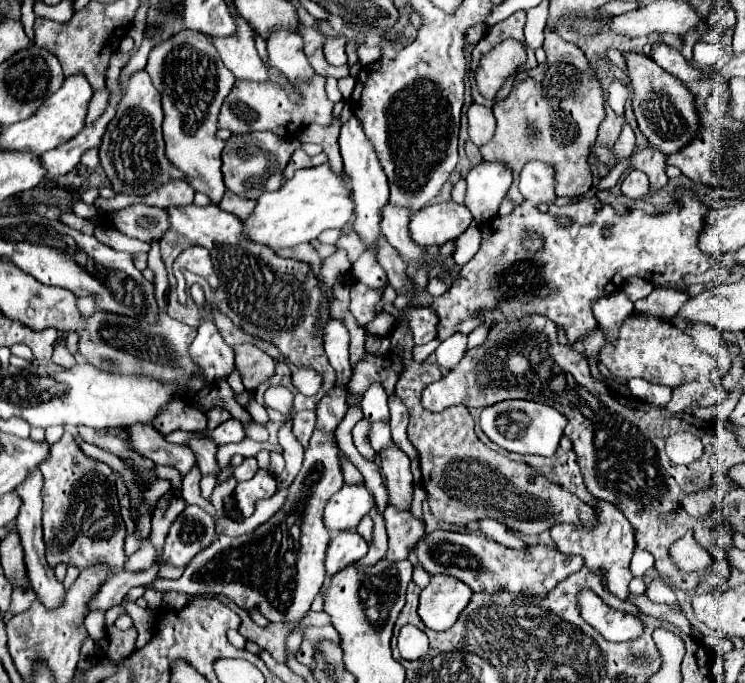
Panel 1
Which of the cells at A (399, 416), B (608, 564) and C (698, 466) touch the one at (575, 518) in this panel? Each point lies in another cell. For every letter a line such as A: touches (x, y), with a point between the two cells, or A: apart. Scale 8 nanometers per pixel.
A: touches (407, 425)
B: touches (578, 525)
C: touches (442, 410)

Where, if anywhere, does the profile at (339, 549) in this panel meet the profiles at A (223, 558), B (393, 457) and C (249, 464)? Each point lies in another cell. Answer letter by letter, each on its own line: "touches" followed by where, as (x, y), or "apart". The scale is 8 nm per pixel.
A: touches (323, 561)
B: apart
C: apart

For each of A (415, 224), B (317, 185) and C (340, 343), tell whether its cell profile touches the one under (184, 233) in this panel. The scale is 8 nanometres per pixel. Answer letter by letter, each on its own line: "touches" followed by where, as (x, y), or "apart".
A: apart
B: touches (253, 241)
C: touches (333, 368)

